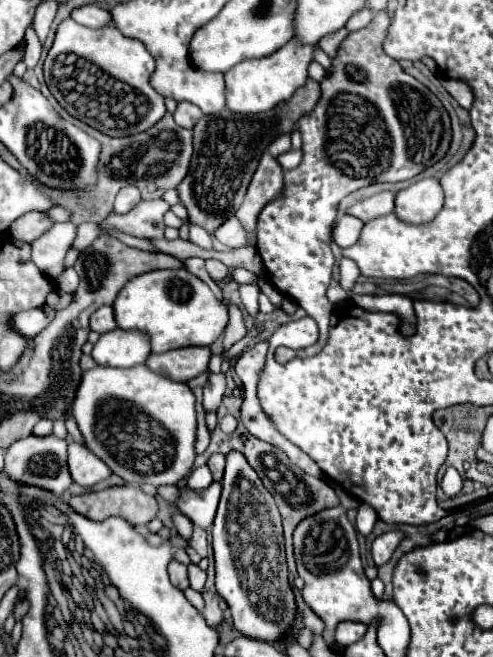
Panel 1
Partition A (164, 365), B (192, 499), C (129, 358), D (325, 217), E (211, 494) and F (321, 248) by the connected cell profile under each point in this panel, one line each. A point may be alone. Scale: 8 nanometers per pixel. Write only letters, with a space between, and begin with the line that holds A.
A
B E
C
D F

